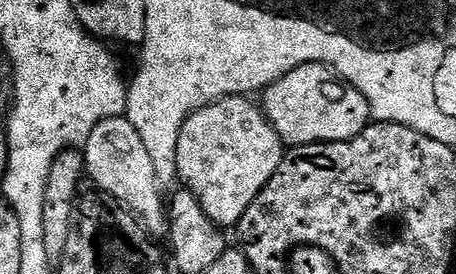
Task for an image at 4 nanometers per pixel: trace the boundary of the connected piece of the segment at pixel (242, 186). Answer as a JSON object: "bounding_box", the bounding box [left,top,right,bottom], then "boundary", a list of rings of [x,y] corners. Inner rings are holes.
{"bounding_box":[176,95,283,229],"boundary":[[[230,95],[184,121],[180,141],[176,141],[176,169],[181,186],[200,201],[200,209],[219,227],[234,229],[248,205],[272,181],[272,173],[280,169],[283,154],[282,138],[266,120],[261,106],[253,98]]]}

